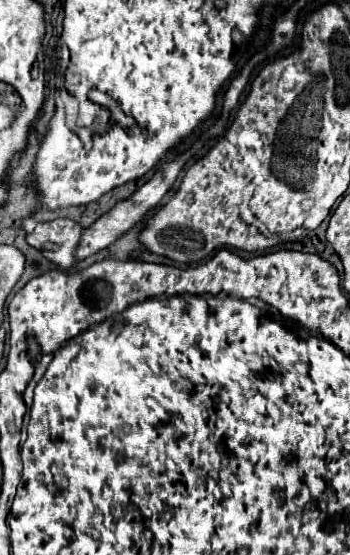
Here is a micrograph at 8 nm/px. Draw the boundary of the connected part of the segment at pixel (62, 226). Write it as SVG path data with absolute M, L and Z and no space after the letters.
M54 219L50 223L38 223L26 239L32 247L42 251L48 261L62 269L72 269L78 241L82 239L82 227L70 219Z

